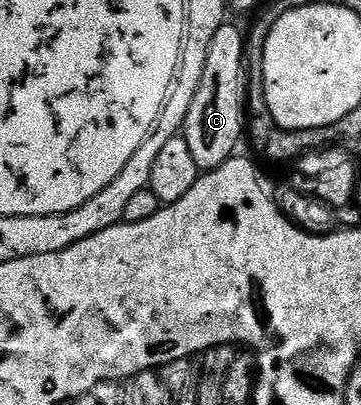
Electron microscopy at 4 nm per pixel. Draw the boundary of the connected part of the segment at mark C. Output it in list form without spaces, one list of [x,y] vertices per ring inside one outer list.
[[[226,23],[215,31],[211,47],[207,51],[207,63],[203,67],[203,79],[191,111],[187,111],[183,135],[195,163],[203,171],[218,169],[234,156],[237,140],[243,137],[243,126],[247,121],[247,70],[245,67],[245,43],[247,37],[232,23]]]

